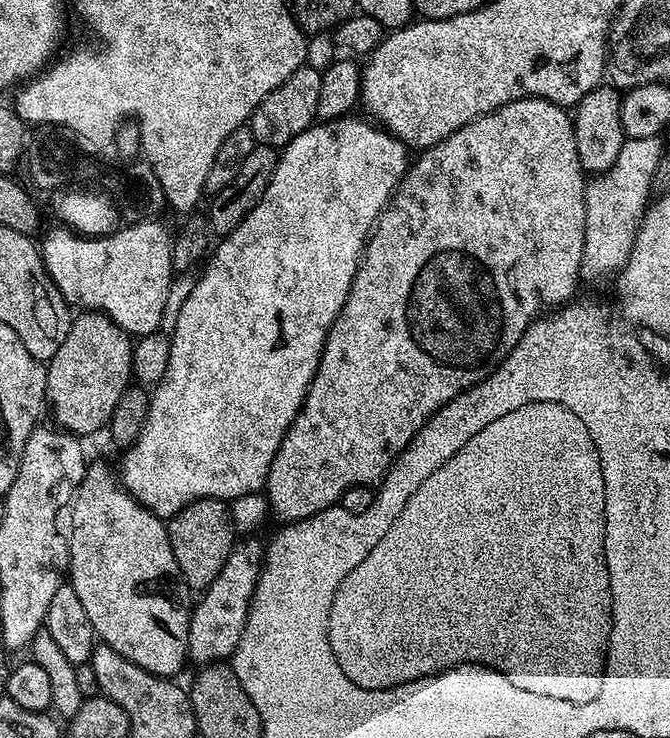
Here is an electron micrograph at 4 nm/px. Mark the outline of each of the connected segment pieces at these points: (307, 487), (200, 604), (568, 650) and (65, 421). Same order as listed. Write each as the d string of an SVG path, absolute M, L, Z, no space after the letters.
M529 98L526 100L515 100L509 104L503 104L500 108L495 108L492 112L487 112L484 116L479 116L478 119L472 120L466 126L462 126L458 130L454 130L454 134L450 134L450 138L446 138L442 142L438 142L433 148L423 149L419 153L420 156L411 161L410 167L404 174L400 185L396 187L396 192L393 194L387 208L376 219L376 226L372 230L371 236L368 238L368 243L364 246L364 255L360 258L360 265L352 279L350 286L350 294L346 298L346 302L342 306L342 310L338 314L338 318L334 322L334 326L330 326L328 337L326 338L326 346L322 350L322 358L318 362L318 370L314 374L314 378L308 387L308 393L304 399L304 405L300 408L300 412L294 418L294 422L290 426L290 430L284 435L282 446L278 450L278 454L274 454L274 462L268 471L268 483L266 485L266 499L271 515L277 516L280 522L291 522L293 520L305 520L314 514L318 514L322 510L339 505L340 500L344 496L344 492L348 492L351 488L356 488L359 484L372 484L384 479L388 473L388 467L396 461L402 454L402 450L414 438L414 434L427 420L442 406L446 406L446 402L450 402L458 394L462 394L470 386L474 386L478 382L482 382L488 375L494 371L500 363L510 354L510 350L514 350L514 346L522 338L525 330L532 325L533 320L541 315L543 304L552 304L548 306L563 306L573 299L572 296L576 292L576 284L581 283L580 267L582 266L582 258L584 257L584 239L586 238L586 198L584 197L584 189L586 187L586 173L582 162L578 162L578 146L574 138L574 130L572 129L572 116L569 115L561 105L551 104L548 100L539 98Z
M244 540L233 544L232 552L226 558L226 566L218 570L218 578L203 589L200 601L195 601L188 617L188 659L196 666L211 666L227 661L242 638L242 630L248 621L248 608L260 577L264 562L263 543Z
M527 404L526 406L518 406L518 410L510 410L510 414L502 414L502 418L494 418L494 422L482 426L482 430L478 430L478 434L474 434L474 438L466 440L461 448L457 448L445 464L438 466L438 470L434 470L434 474L430 474L430 478L426 478L426 482L422 482L422 486L418 486L418 490L414 490L414 494L406 502L402 514L398 514L398 518L392 523L390 530L386 530L386 534L382 534L382 542L378 542L378 546L374 546L374 550L370 550L370 554L366 554L366 558L362 558L362 562L358 562L358 566L354 566L354 570L350 570L350 574L346 574L346 578L340 583L332 599L330 618L328 619L328 637L330 638L330 650L334 654L336 664L342 666L342 674L346 674L346 678L350 678L350 682L354 682L359 688L369 688L370 690L396 688L400 684L421 680L423 676L434 676L446 668L455 668L462 664L478 664L485 668L493 668L495 672L501 672L503 676L510 678L510 682L518 690L526 690L532 694L543 694L546 698L562 698L562 702L581 704L582 702L590 702L594 698L598 698L598 694L602 694L612 622L612 593L608 587L608 565L604 559L604 471L600 465L600 450L596 447L594 438L590 438L590 430L586 430L586 422L578 422L578 414L574 414L574 410L569 408L560 410L560 412L564 414L564 420L570 422L568 424L570 432L560 434L560 436L578 436L580 438L580 442L576 438L574 450L570 450L570 460L572 460L572 452L576 456L572 460L572 466L568 470L564 468L562 476L560 476L560 472L556 472L556 474L550 472L550 476L552 476L550 484L540 484L540 496L536 496L534 502L532 502L532 407Z
M85 311L73 319L70 333L46 364L46 404L56 415L59 427L77 438L85 438L107 425L118 398L122 398L132 380L133 343L128 333L100 312Z

